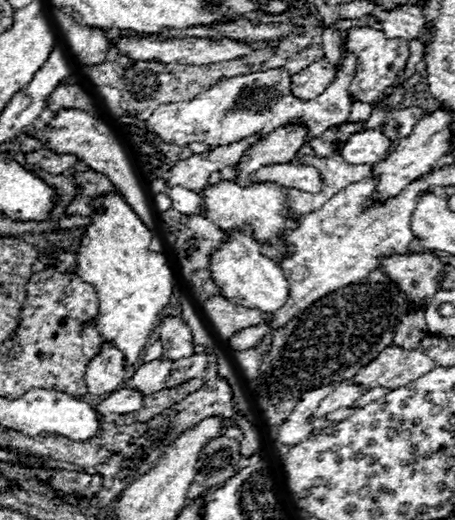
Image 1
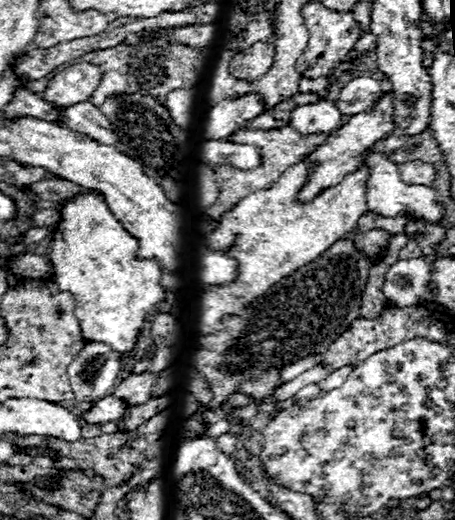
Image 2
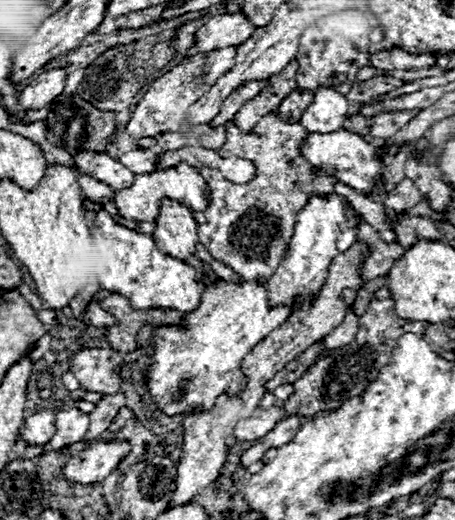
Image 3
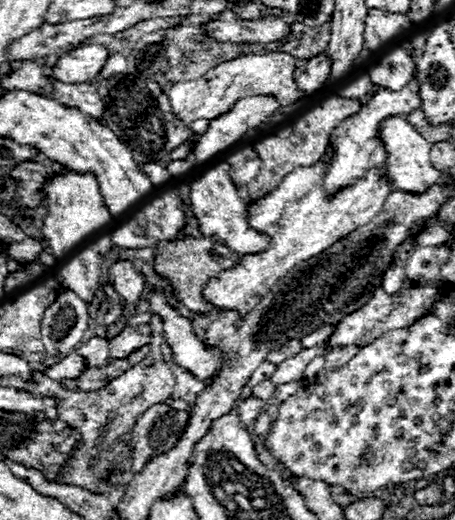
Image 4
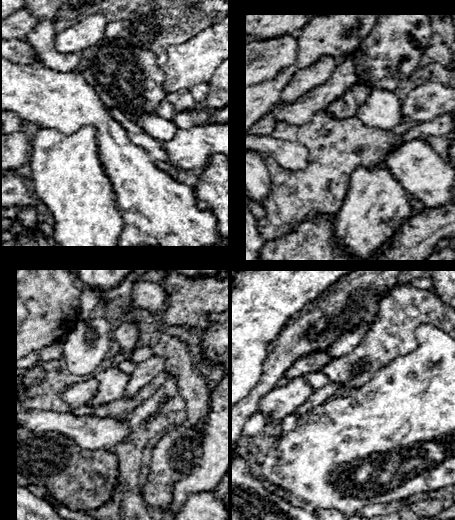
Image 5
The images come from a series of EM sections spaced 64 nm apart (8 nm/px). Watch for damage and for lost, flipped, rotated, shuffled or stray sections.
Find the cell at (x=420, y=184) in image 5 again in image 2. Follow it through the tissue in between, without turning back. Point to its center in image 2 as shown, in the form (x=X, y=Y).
(x=386, y=194)

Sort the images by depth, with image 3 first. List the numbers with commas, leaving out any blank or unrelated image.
3, 5, 4, 2, 1

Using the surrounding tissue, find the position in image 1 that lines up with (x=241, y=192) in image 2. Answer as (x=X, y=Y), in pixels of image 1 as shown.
(x=298, y=215)

